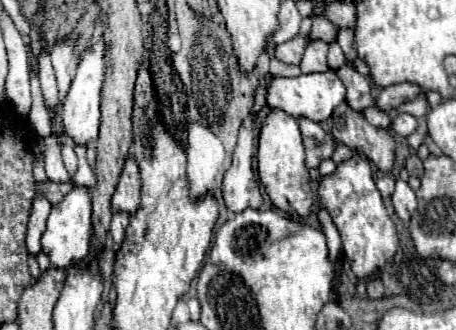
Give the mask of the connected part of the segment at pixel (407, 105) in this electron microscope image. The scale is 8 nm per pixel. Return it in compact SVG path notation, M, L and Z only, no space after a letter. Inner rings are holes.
M421 92L421 94L417 94L413 100L407 100L407 102L403 102L398 107L398 111L400 113L411 114L411 116L415 116L415 118L421 118L421 116L425 116L425 112L427 112L427 100L425 100L425 94Z

